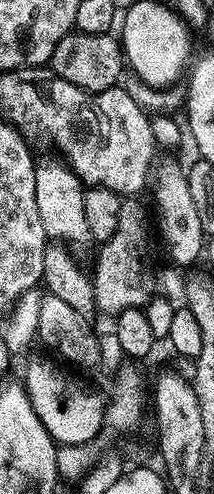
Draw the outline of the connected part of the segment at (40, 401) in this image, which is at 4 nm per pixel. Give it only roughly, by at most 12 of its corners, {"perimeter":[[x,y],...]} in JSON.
{"perimeter":[[53,357],[24,377],[40,424],[63,446],[93,443],[107,399]]}

